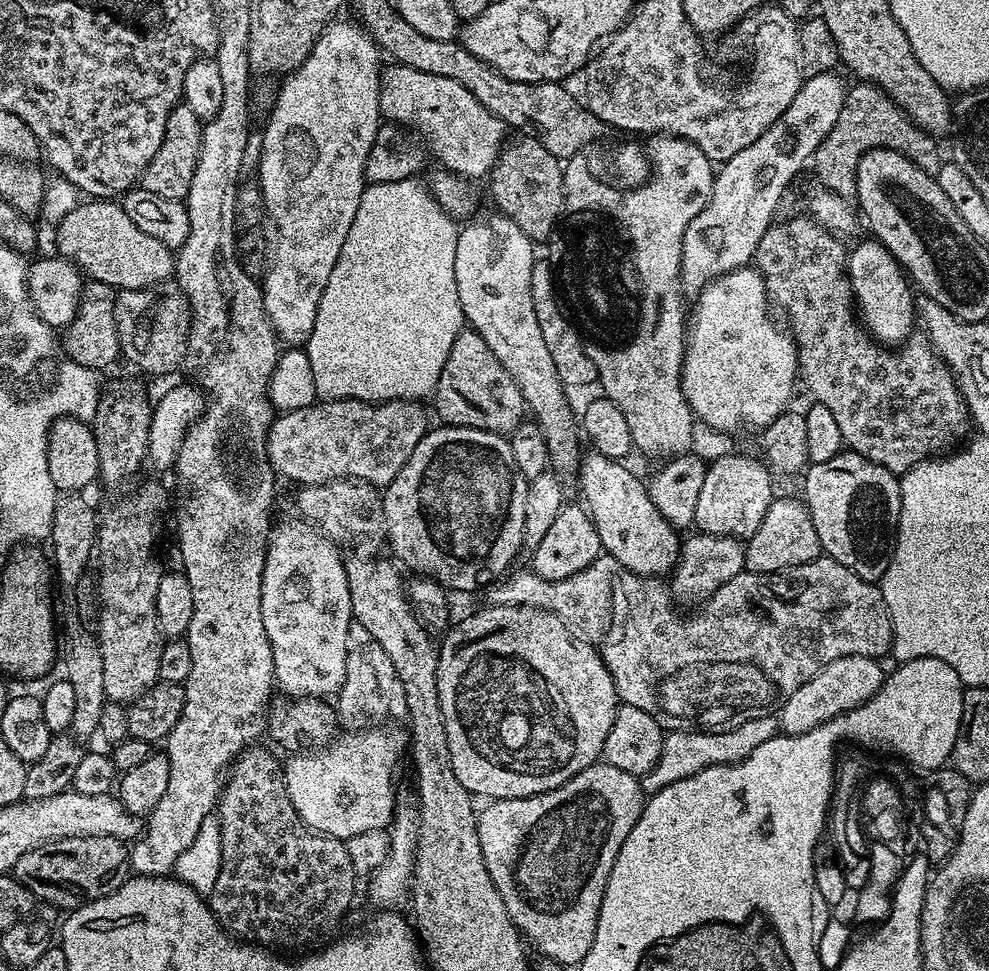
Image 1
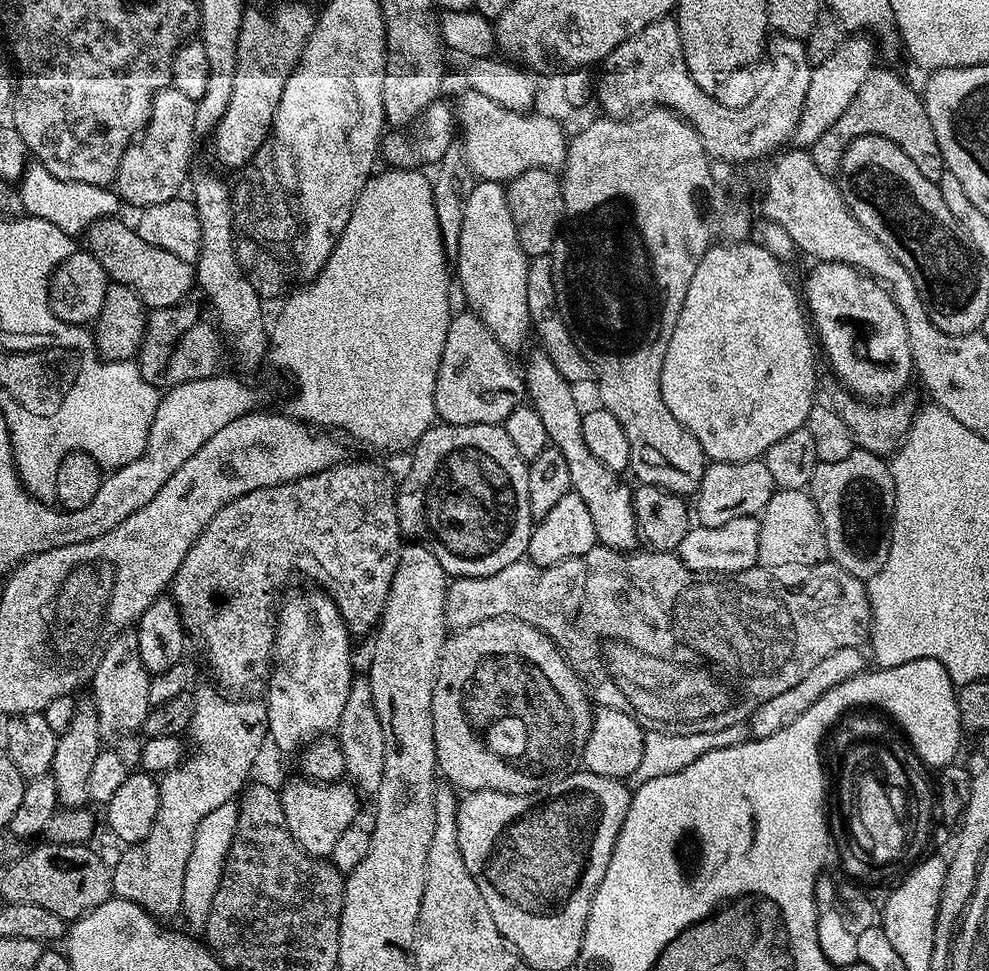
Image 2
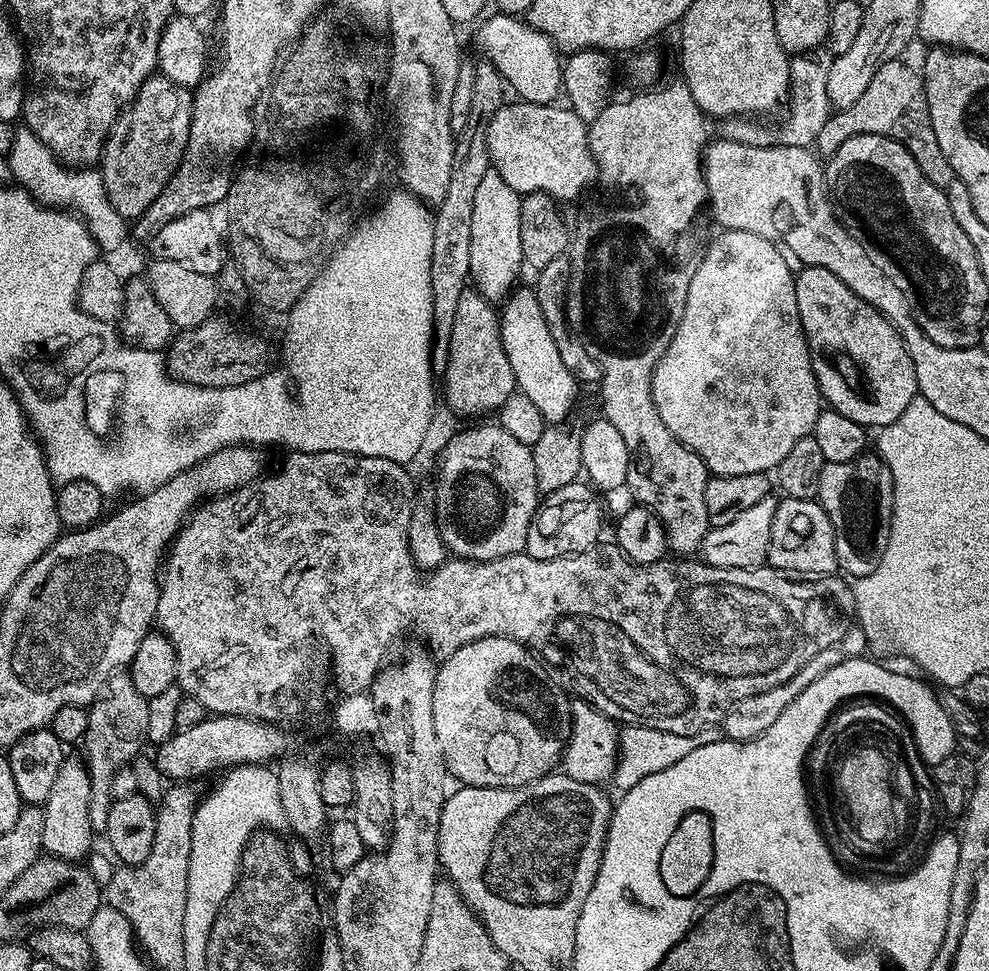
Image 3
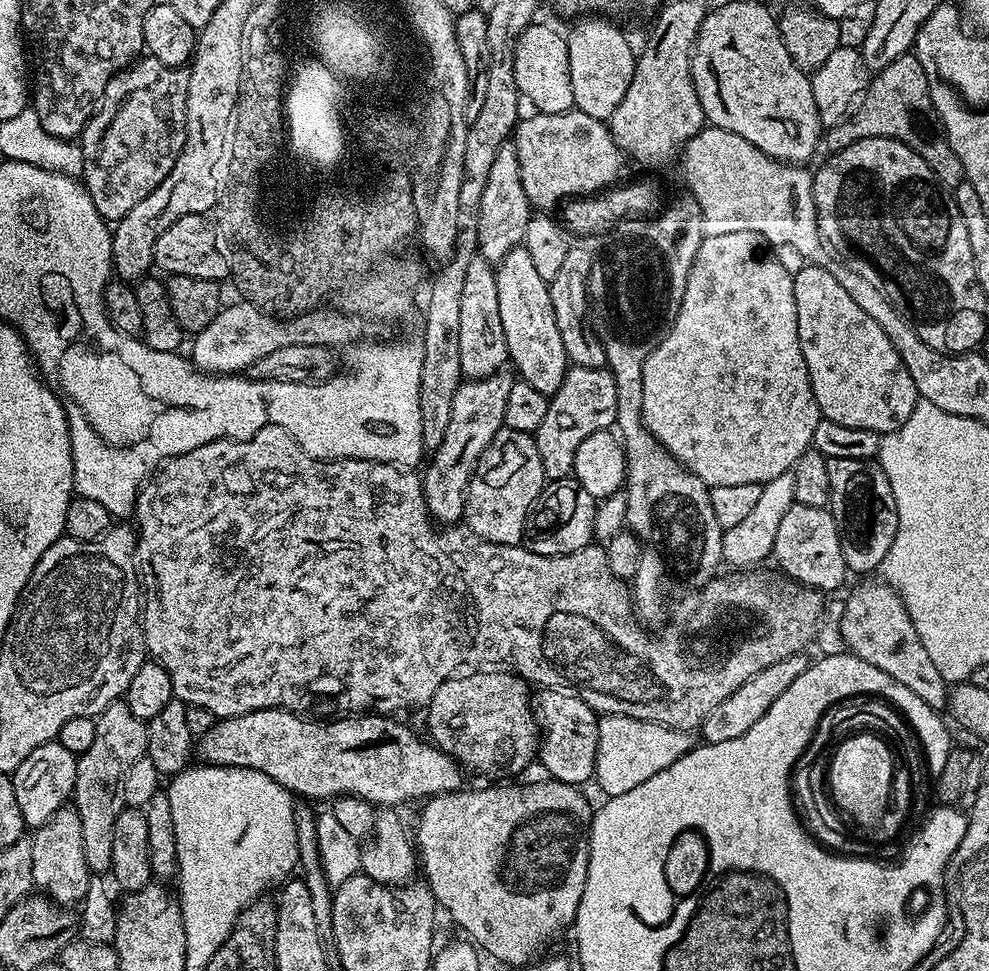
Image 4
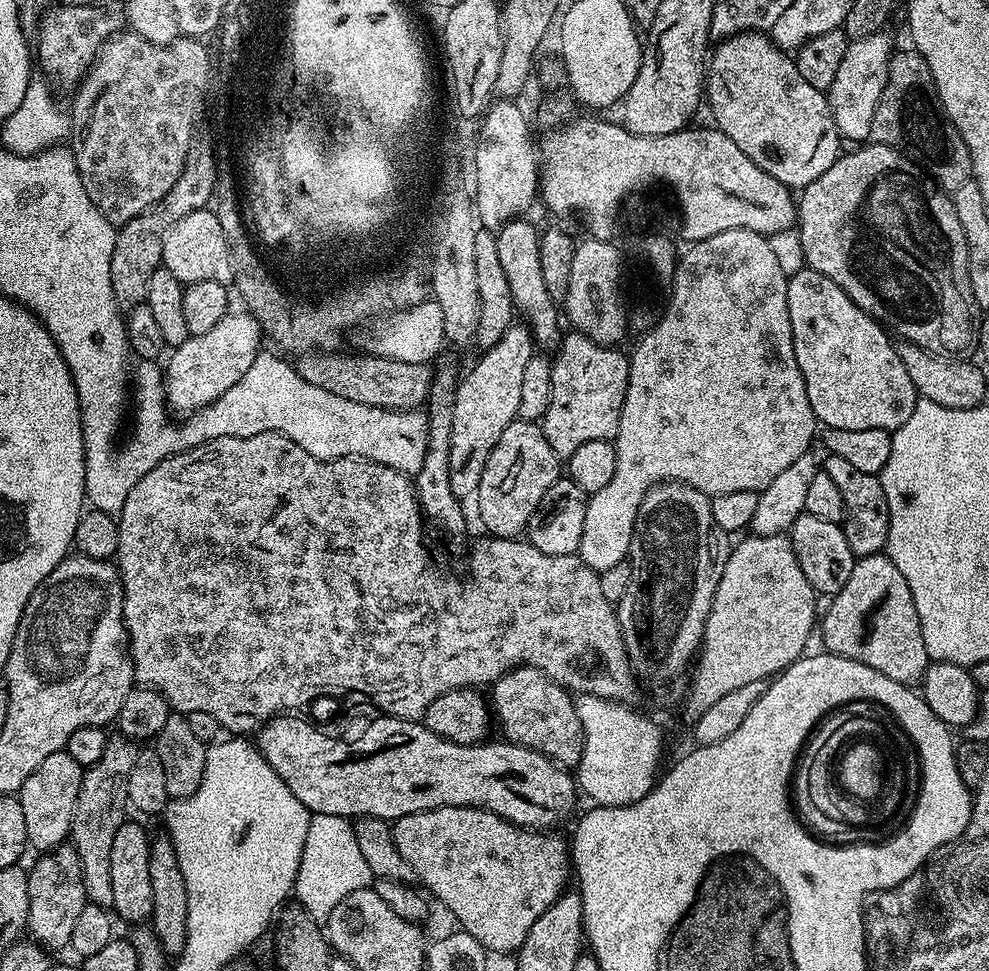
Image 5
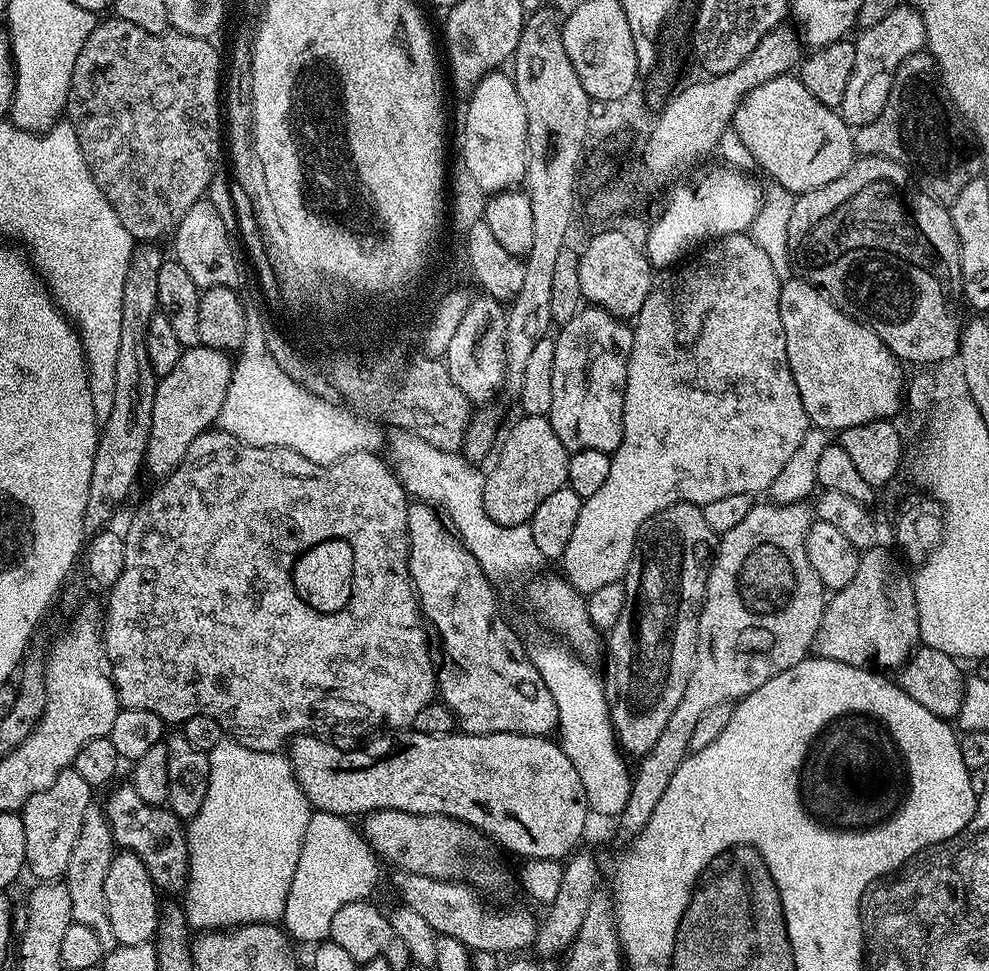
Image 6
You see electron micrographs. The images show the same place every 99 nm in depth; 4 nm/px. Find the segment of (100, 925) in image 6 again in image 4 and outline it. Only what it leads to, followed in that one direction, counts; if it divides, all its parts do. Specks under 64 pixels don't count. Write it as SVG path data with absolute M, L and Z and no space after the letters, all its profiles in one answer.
M123 699L106 706L95 721L94 746L76 758L74 807L78 818L82 818L82 850L86 854L89 873L108 874L114 858L114 822L118 822L118 814L126 807L124 777L130 766L147 753L148 726L130 714L130 706Z

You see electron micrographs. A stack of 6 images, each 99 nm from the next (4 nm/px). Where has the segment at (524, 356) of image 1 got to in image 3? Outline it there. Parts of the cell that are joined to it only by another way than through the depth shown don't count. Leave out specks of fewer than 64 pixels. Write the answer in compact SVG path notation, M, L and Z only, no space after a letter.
M495 170L482 178L474 197L474 211L470 222L470 280L476 290L493 302L500 302L517 285L522 254L521 193L515 192Z

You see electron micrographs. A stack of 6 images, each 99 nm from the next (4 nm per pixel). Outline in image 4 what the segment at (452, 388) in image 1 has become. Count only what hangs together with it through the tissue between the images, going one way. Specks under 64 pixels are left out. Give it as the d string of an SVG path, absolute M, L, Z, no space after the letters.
M479 254L466 266L466 282L462 282L462 298L458 313L458 359L464 380L481 380L501 371L509 363L506 334L502 334L502 318L498 311L498 282L490 261Z

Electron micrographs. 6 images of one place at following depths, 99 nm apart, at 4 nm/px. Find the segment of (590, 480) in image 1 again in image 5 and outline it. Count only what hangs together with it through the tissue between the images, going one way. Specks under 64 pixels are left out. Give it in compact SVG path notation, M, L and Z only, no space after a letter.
M517 218L506 222L495 229L498 259L502 262L502 270L506 273L506 282L510 282L510 294L513 305L526 318L532 330L532 339L537 345L548 344L557 339L556 331L560 328L561 317L558 315L557 301L550 298L546 290L546 282L542 279L542 258L540 257L540 232L528 221L528 218Z

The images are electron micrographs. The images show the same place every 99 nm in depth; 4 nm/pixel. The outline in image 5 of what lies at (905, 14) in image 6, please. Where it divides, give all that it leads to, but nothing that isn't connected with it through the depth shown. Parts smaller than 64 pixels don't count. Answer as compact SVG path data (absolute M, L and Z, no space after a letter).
M879 31L873 36L851 41L846 58L842 58L842 66L838 66L838 74L834 74L834 82L826 89L834 122L845 141L864 142L870 137L870 122L874 122L874 110L878 106L878 98L882 98L888 63L892 61L894 51L891 38L884 35L883 31Z

